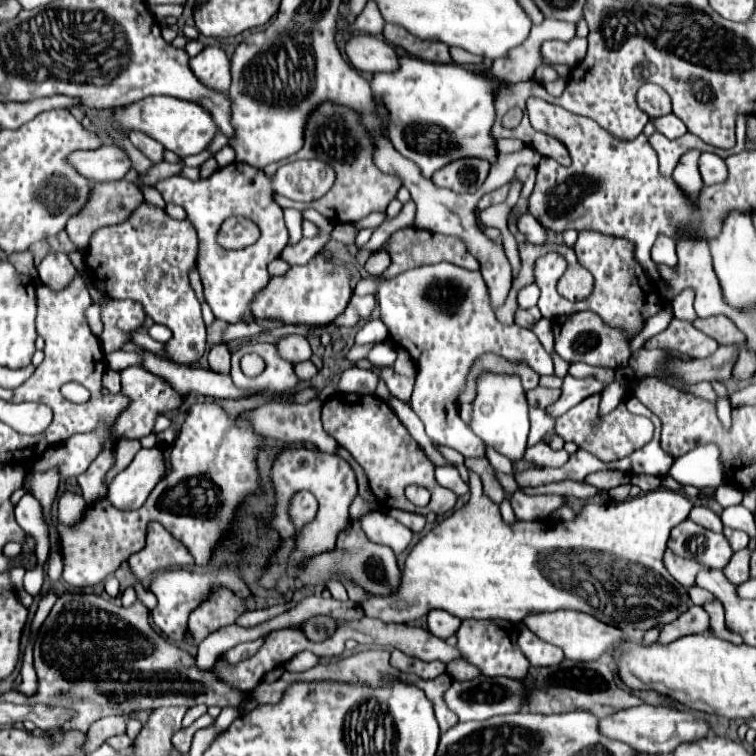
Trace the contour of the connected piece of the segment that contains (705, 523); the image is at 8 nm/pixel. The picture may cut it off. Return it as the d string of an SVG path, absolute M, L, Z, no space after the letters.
M696 505L696 507L690 511L688 517L690 517L694 523L698 523L698 525L710 529L710 531L716 531L716 533L722 531L722 521L720 521L720 517L718 517L712 509L708 509L706 505Z

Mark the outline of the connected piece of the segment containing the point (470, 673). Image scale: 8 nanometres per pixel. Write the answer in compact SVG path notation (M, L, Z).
M454 659L448 663L448 673L454 681L470 681L474 677L478 677L478 669L474 669L474 665L470 665L468 661L462 659Z

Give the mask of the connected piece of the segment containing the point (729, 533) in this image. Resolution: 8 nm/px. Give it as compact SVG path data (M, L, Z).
M724 527L724 535L726 535L726 539L728 539L728 543L732 545L732 549L734 549L734 551L744 549L744 547L748 545L748 539L750 539L744 531L730 529L730 527Z

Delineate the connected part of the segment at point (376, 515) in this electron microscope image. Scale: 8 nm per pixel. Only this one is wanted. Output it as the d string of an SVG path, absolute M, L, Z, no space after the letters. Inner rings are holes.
M370 511L364 517L360 517L360 521L362 521L362 529L366 531L366 537L370 537L370 541L388 545L396 555L400 555L412 541L412 531L408 527L400 525L388 513Z

